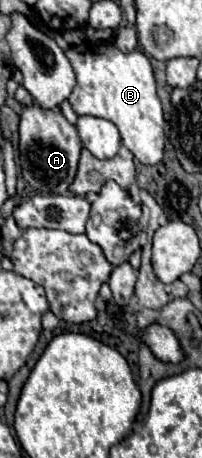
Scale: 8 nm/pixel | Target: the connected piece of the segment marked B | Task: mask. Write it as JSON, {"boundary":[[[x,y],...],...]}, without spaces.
{"boundary":[[[113,42],[95,44],[91,46],[91,52],[71,48],[65,56],[69,58],[77,78],[73,94],[69,96],[73,112],[77,116],[111,120],[119,128],[123,144],[141,164],[159,164],[165,148],[165,118],[161,100],[155,92],[155,78],[149,58],[141,50],[123,54]]]}

